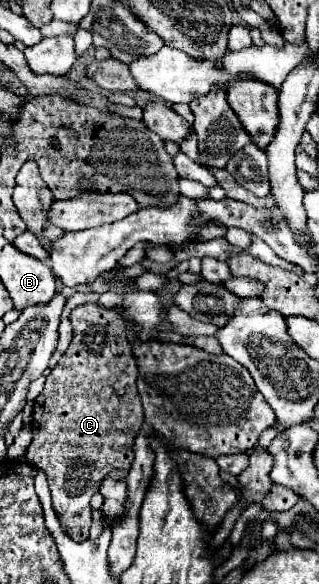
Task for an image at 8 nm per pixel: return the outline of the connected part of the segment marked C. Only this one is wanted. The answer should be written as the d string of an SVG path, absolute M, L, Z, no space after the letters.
M93 301L93 303L83 303L79 307L73 309L71 313L71 325L73 325L73 339L71 339L71 345L67 349L67 353L61 357L61 361L57 363L55 369L51 369L51 375L45 379L45 387L41 391L41 395L35 399L35 405L33 405L33 441L27 449L27 463L31 463L35 469L43 471L47 481L49 481L49 491L51 491L51 501L53 501L53 509L61 521L61 527L65 529L65 533L73 539L73 541L85 541L89 539L89 527L91 527L91 495L95 491L99 491L99 485L103 481L103 477L109 473L109 471L115 471L115 469L129 469L131 463L133 463L133 441L139 433L139 429L143 427L143 407L141 407L141 399L139 399L139 393L137 393L137 385L135 385L135 379L137 379L137 363L131 355L131 345L127 341L127 335L125 335L125 321L121 317L121 313L115 309L115 307L103 307L101 303Z

